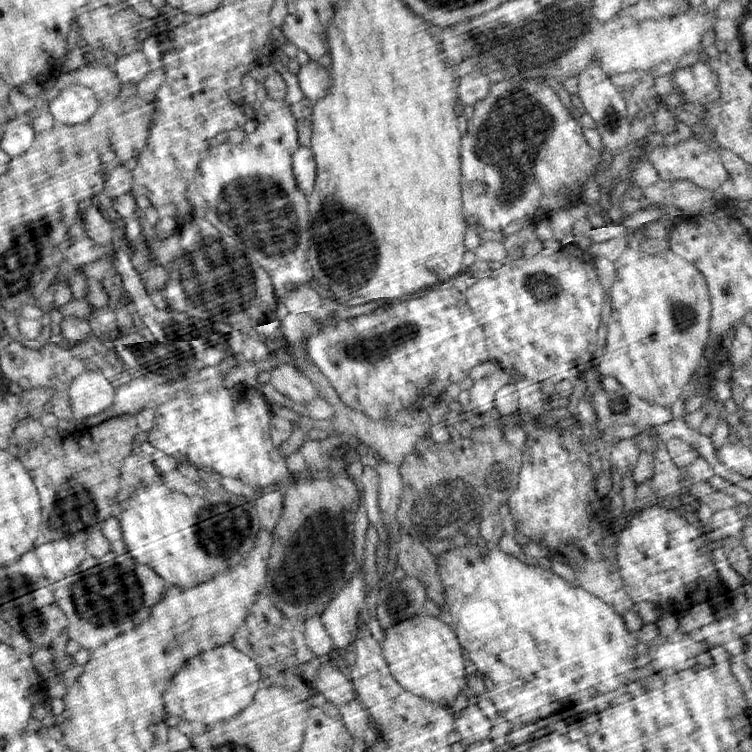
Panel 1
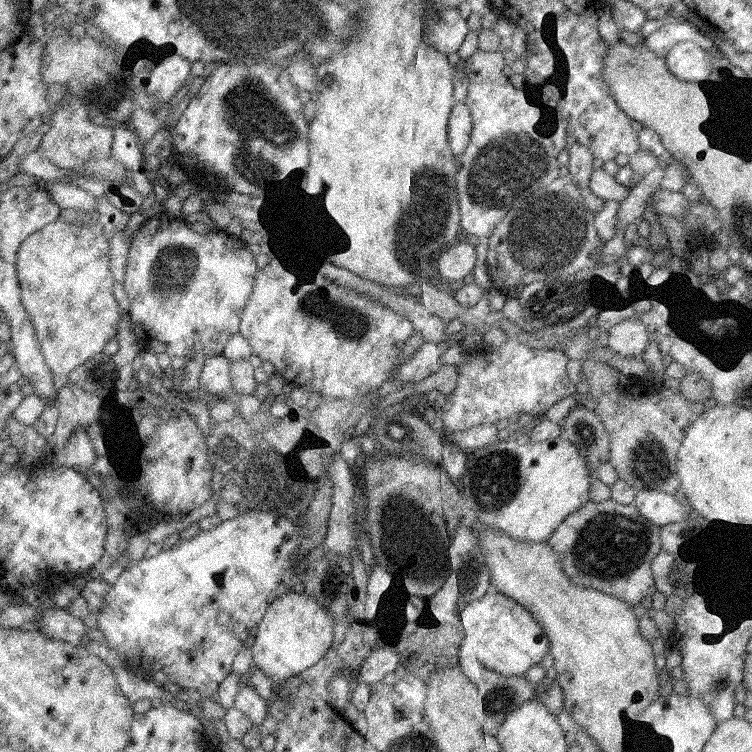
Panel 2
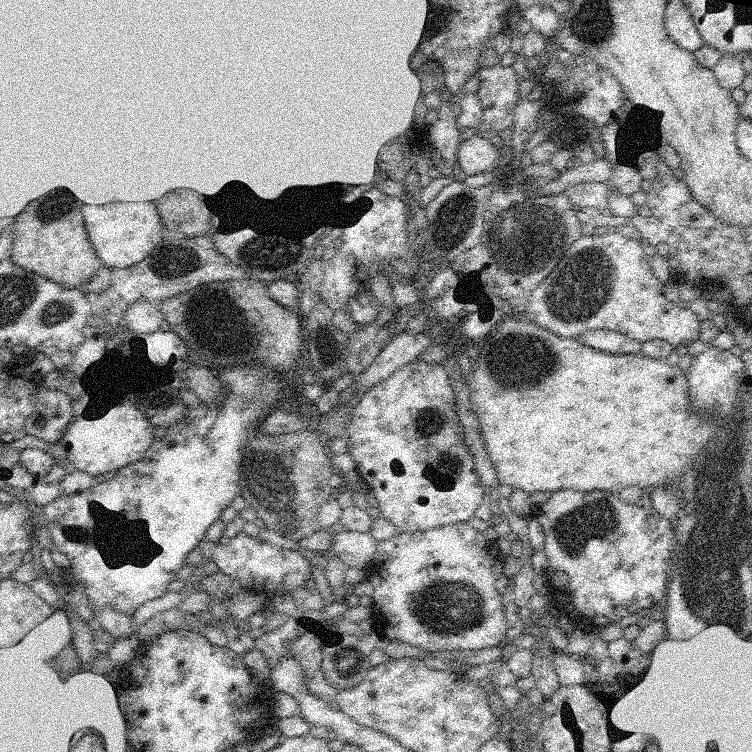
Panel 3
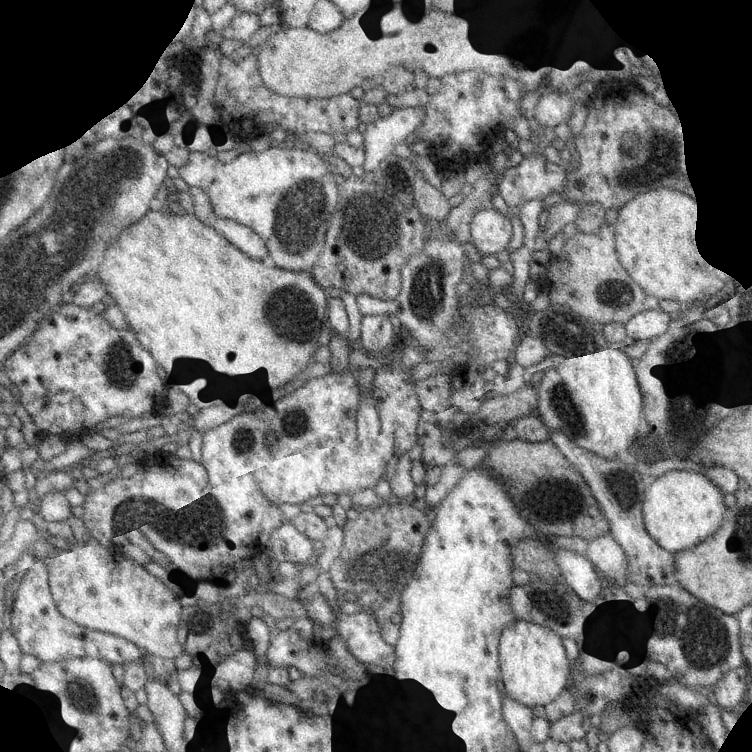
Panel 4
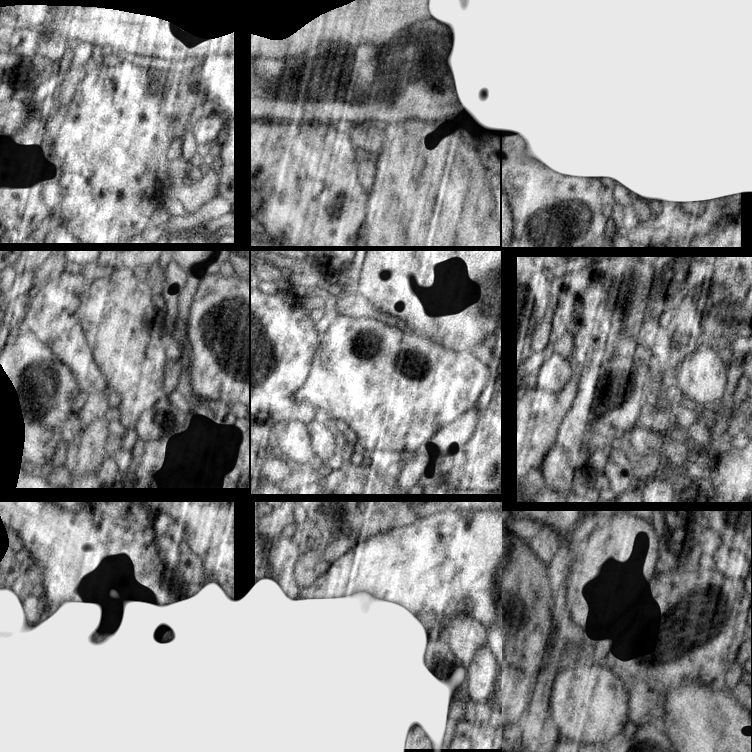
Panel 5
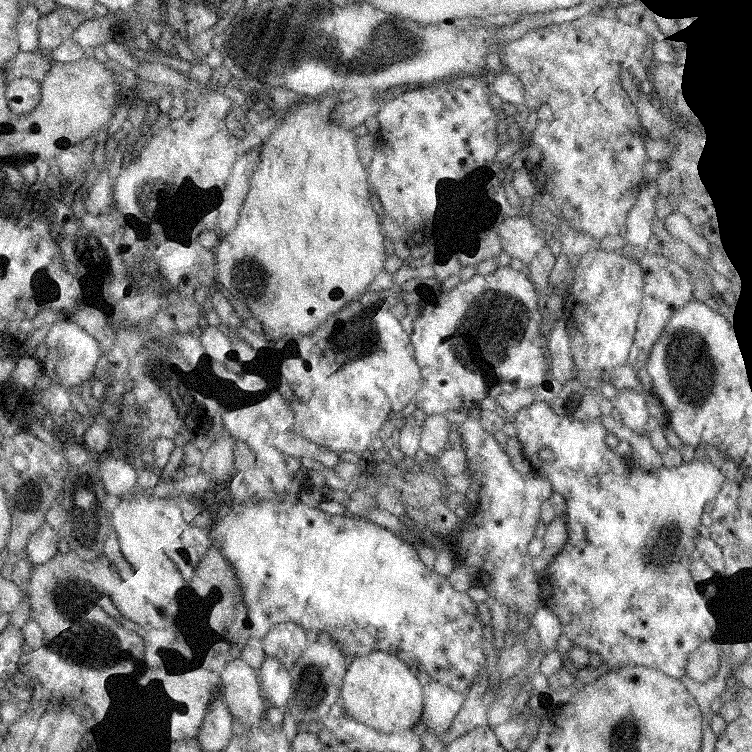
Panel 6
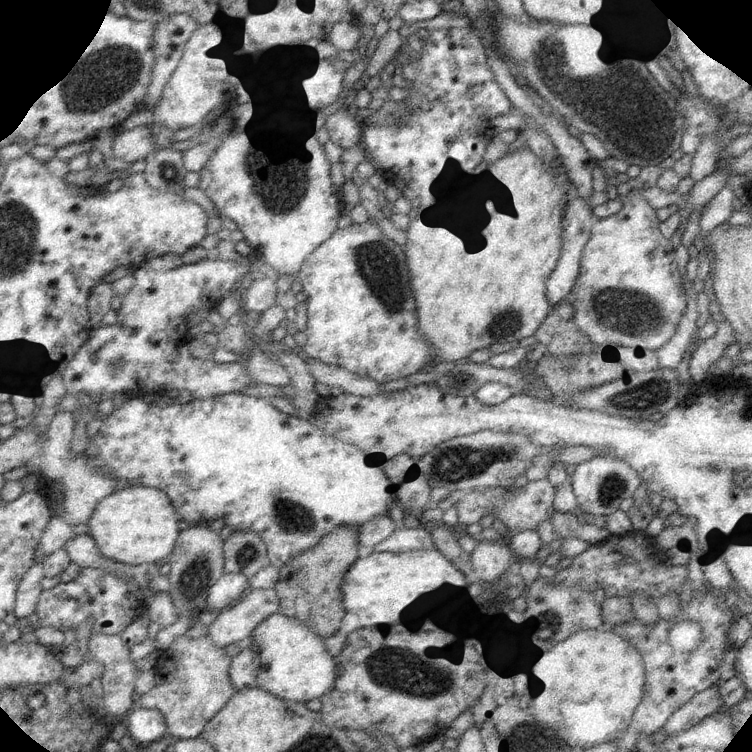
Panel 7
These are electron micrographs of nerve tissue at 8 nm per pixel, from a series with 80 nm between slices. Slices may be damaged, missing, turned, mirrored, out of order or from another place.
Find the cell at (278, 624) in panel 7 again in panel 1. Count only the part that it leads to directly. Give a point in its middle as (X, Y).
(217, 684)

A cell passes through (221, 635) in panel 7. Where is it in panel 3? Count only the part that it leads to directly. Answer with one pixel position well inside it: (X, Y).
(142, 318)

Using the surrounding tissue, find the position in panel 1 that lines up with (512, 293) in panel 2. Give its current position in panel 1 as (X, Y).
(209, 344)

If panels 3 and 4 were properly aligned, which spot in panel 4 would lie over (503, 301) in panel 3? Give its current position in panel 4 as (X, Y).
(337, 287)

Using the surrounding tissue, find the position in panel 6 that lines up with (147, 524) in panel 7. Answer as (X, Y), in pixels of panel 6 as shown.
(376, 687)

